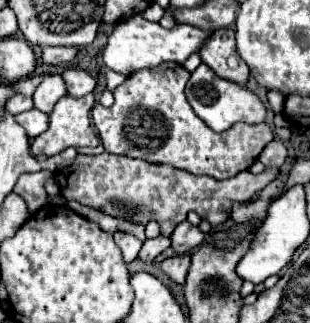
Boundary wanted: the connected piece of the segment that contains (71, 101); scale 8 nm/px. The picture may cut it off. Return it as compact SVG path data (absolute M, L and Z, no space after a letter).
M94 94L84 98L60 98L50 114L50 128L32 140L32 154L56 156L66 148L98 146L98 136L90 118L92 106Z

